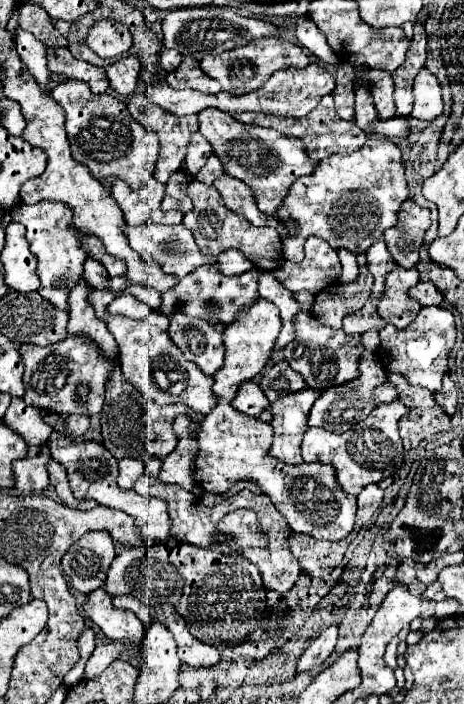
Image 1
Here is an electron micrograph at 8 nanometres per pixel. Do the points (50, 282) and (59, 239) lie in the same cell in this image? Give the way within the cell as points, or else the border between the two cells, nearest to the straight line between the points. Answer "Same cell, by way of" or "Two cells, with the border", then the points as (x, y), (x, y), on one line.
Same cell, by way of (58, 259)

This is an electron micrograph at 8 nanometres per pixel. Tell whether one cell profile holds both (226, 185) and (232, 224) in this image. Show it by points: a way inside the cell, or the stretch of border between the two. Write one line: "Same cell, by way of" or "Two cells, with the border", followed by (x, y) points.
Two cells, with the border (213, 184), (215, 189), (221, 194), (222, 202), (229, 211), (233, 211), (234, 214), (245, 218), (254, 226), (260, 228), (262, 226), (272, 227)

